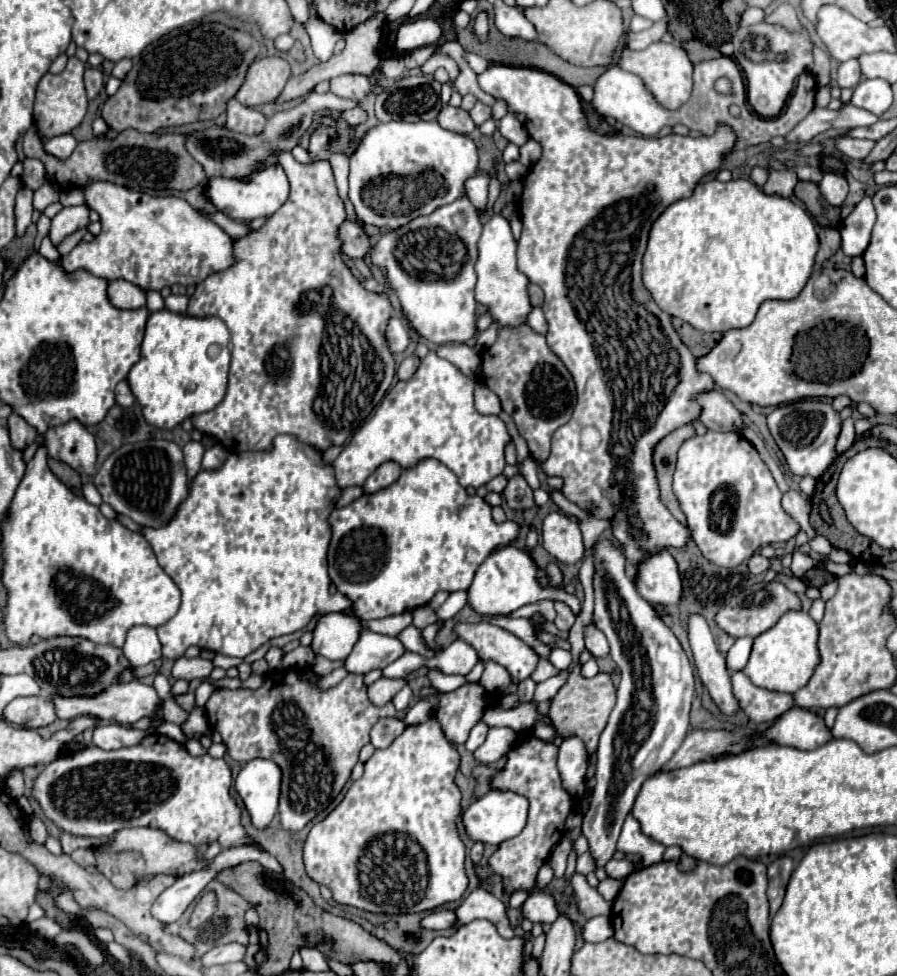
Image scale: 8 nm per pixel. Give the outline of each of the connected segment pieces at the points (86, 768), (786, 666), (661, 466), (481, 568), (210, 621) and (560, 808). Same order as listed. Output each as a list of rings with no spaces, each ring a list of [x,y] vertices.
[[[152,733],[142,739],[136,747],[118,751],[104,751],[100,747],[86,747],[74,755],[64,755],[42,769],[34,781],[32,793],[42,805],[44,815],[54,821],[62,831],[82,837],[112,837],[116,831],[126,827],[156,827],[166,831],[170,837],[190,845],[204,845],[218,841],[222,847],[252,845],[240,825],[240,809],[230,795],[230,769],[224,759],[212,759],[210,755],[192,757],[184,745]]]
[[[786,611],[776,625],[754,637],[752,655],[744,669],[744,675],[748,675],[750,681],[758,687],[774,689],[780,693],[794,693],[802,689],[802,685],[806,685],[810,673],[814,671],[814,665],[818,665],[816,641],[818,641],[816,621],[804,611]]]
[[[686,425],[682,429],[676,429],[674,433],[666,435],[656,447],[654,447],[654,469],[656,469],[656,477],[658,477],[658,487],[660,487],[660,497],[662,503],[666,505],[666,509],[684,525],[686,517],[678,507],[678,501],[674,497],[672,491],[672,473],[674,473],[674,465],[676,465],[676,453],[680,449],[680,445],[694,437],[696,429],[692,425]]]
[[[512,545],[496,549],[494,553],[490,553],[484,563],[478,565],[474,581],[470,585],[470,589],[466,591],[468,595],[467,606],[470,606],[476,613],[482,617],[491,615],[506,615],[516,611],[522,605],[528,603],[536,603],[542,599],[550,599],[561,601],[571,608],[575,616],[577,616],[581,602],[572,594],[560,593],[554,589],[542,589],[536,583],[536,569],[534,563],[530,561],[530,557],[526,555],[526,551],[520,551]]]
[[[278,435],[274,439],[274,449],[270,453],[232,453],[226,463],[218,471],[200,471],[196,479],[190,485],[190,495],[188,499],[180,505],[178,517],[166,525],[166,529],[144,529],[144,537],[150,541],[158,563],[162,569],[172,577],[172,581],[178,585],[182,593],[182,603],[178,613],[162,627],[158,627],[158,637],[162,643],[162,655],[166,659],[178,659],[184,655],[184,651],[190,645],[196,645],[200,649],[210,649],[214,653],[222,653],[228,657],[238,657],[244,659],[246,655],[254,653],[258,647],[268,643],[270,639],[276,639],[280,635],[290,635],[300,629],[304,629],[310,619],[316,613],[332,613],[332,611],[346,611],[352,607],[352,601],[344,601],[344,595],[334,597],[328,593],[330,587],[330,577],[328,577],[328,563],[326,563],[326,553],[328,553],[328,543],[330,543],[330,525],[328,525],[328,515],[334,509],[340,489],[334,481],[334,469],[330,465],[322,465],[322,453],[316,451],[314,447],[302,445],[294,437],[290,439],[288,435]]]
[[[530,737],[528,743],[520,747],[512,747],[512,751],[506,755],[506,767],[498,771],[492,777],[492,787],[494,789],[506,789],[514,791],[530,801],[530,813],[528,813],[528,823],[524,831],[510,839],[504,841],[498,851],[488,859],[488,863],[478,867],[478,877],[486,879],[488,875],[500,875],[504,881],[504,889],[508,893],[514,893],[518,889],[532,891],[536,873],[542,863],[546,863],[546,857],[550,855],[552,845],[564,835],[564,821],[568,813],[576,807],[576,801],[568,795],[568,791],[560,783],[560,775],[556,769],[556,747],[548,745],[540,739]]]

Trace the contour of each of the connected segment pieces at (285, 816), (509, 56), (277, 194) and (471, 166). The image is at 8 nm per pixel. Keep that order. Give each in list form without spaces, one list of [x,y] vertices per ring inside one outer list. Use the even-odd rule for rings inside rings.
[[[272,671],[272,673],[266,673],[266,675],[264,675],[262,687],[258,687],[258,689],[254,689],[254,691],[252,691],[252,689],[240,689],[240,691],[216,689],[216,691],[210,695],[210,699],[206,701],[204,709],[206,709],[208,725],[212,725],[212,727],[222,735],[222,741],[224,741],[224,745],[226,745],[226,749],[228,749],[228,753],[230,753],[230,757],[232,757],[234,761],[246,763],[246,761],[252,761],[252,759],[256,759],[256,757],[262,757],[262,759],[274,761],[274,763],[280,767],[280,771],[282,771],[282,791],[280,791],[280,811],[278,811],[278,813],[280,813],[280,821],[282,821],[282,827],[284,827],[284,829],[288,829],[288,831],[300,831],[300,829],[304,829],[306,823],[310,823],[320,811],[324,811],[324,809],[334,801],[334,797],[342,791],[342,787],[344,787],[346,781],[350,779],[350,773],[352,773],[354,765],[358,763],[358,753],[360,753],[360,749],[362,749],[366,743],[370,743],[370,729],[376,725],[376,721],[382,719],[382,717],[396,717],[396,707],[394,707],[392,701],[388,701],[386,705],[378,707],[378,705],[374,705],[374,703],[368,699],[366,689],[368,689],[368,687],[366,687],[366,683],[364,683],[364,675],[348,675],[348,677],[344,677],[338,685],[334,685],[334,687],[330,687],[330,689],[326,689],[326,691],[322,691],[322,689],[314,687],[312,681],[304,679],[300,671]]]
[[[496,27],[490,29],[488,41],[480,43],[474,35],[474,31],[458,31],[458,43],[472,53],[478,53],[482,57],[486,57],[492,63],[502,63],[502,65],[512,65],[512,67],[532,67],[532,69],[540,69],[546,73],[556,75],[558,79],[566,81],[572,87],[580,87],[580,85],[594,85],[596,79],[606,71],[606,67],[576,67],[564,59],[560,59],[556,53],[552,53],[544,43],[540,41],[526,41],[526,39],[518,39],[518,37],[506,37],[502,33],[496,31]]]
[[[266,165],[262,173],[250,175],[250,183],[242,183],[238,179],[222,179],[222,177],[212,177],[208,181],[208,197],[216,205],[218,211],[228,215],[230,219],[240,219],[240,221],[252,221],[256,217],[270,217],[274,215],[284,201],[288,199],[288,179],[282,167],[272,167]]]
[[[388,121],[368,129],[356,151],[350,155],[350,201],[362,223],[380,229],[398,229],[414,217],[430,215],[434,209],[448,205],[466,195],[464,183],[478,173],[478,149],[466,135],[442,129],[438,121]]]

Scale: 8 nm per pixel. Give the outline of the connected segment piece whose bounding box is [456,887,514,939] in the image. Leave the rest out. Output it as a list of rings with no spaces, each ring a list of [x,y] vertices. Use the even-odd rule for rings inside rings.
[[[478,887],[456,909],[456,917],[458,917],[458,925],[466,925],[474,919],[488,919],[490,923],[494,923],[494,927],[498,929],[498,933],[502,937],[510,939],[510,937],[514,937],[514,931],[510,927],[506,911],[508,911],[508,907],[504,901],[500,901],[492,893],[484,891],[482,887]]]

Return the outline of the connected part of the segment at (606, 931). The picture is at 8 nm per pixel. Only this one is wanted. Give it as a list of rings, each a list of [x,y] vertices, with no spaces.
[[[592,917],[586,925],[584,925],[584,941],[592,941],[592,943],[598,943],[598,941],[604,941],[608,937],[614,935],[614,929],[612,929],[612,923],[608,921],[608,917]]]

